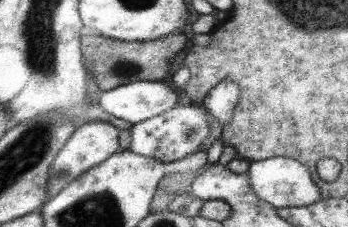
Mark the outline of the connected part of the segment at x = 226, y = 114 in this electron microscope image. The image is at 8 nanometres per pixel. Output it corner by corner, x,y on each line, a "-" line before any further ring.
224,78
211,87
200,103
223,129
226,124
231,122
239,93
239,85
231,79

